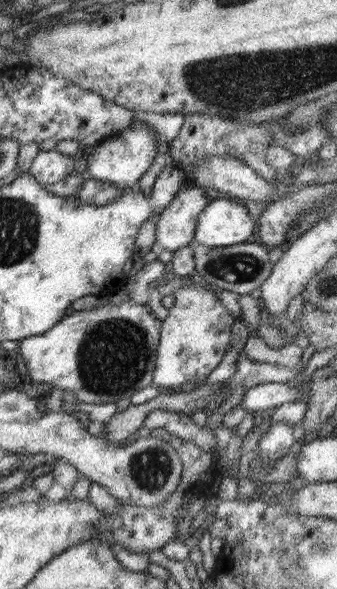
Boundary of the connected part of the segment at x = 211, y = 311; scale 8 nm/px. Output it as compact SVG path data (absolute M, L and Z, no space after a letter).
M187 284L179 287L172 295L175 297L175 302L161 324L158 358L152 380L153 386L163 391L180 390L181 387L188 388L197 379L208 377L227 352L229 343L231 343L231 327L236 320L231 310L223 305L219 297L208 286Z

